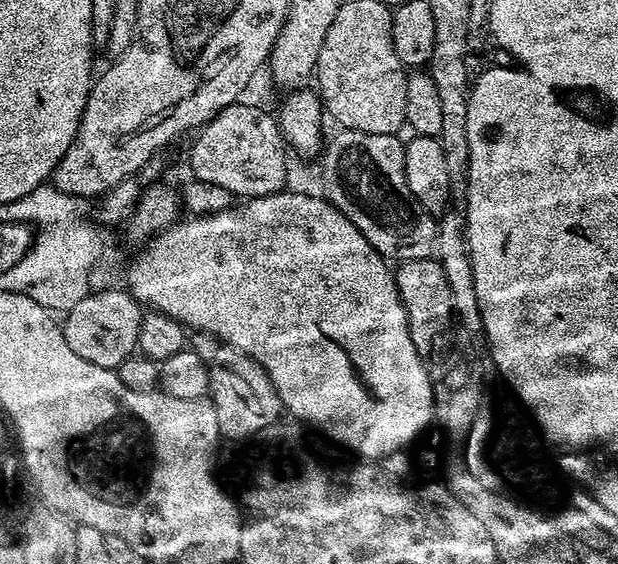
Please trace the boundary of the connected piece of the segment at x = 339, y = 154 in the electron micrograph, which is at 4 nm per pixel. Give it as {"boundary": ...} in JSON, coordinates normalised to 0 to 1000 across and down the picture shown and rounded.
{"boundary":[[[553,229],[536,250],[532,245],[518,278],[526,355],[544,365],[583,408],[589,424],[595,424],[595,431],[602,431],[607,445],[631,466],[649,466],[697,454],[699,422],[706,413],[704,387],[678,371],[670,351],[657,335],[655,273],[655,255],[639,238],[595,239],[589,232]]]}

